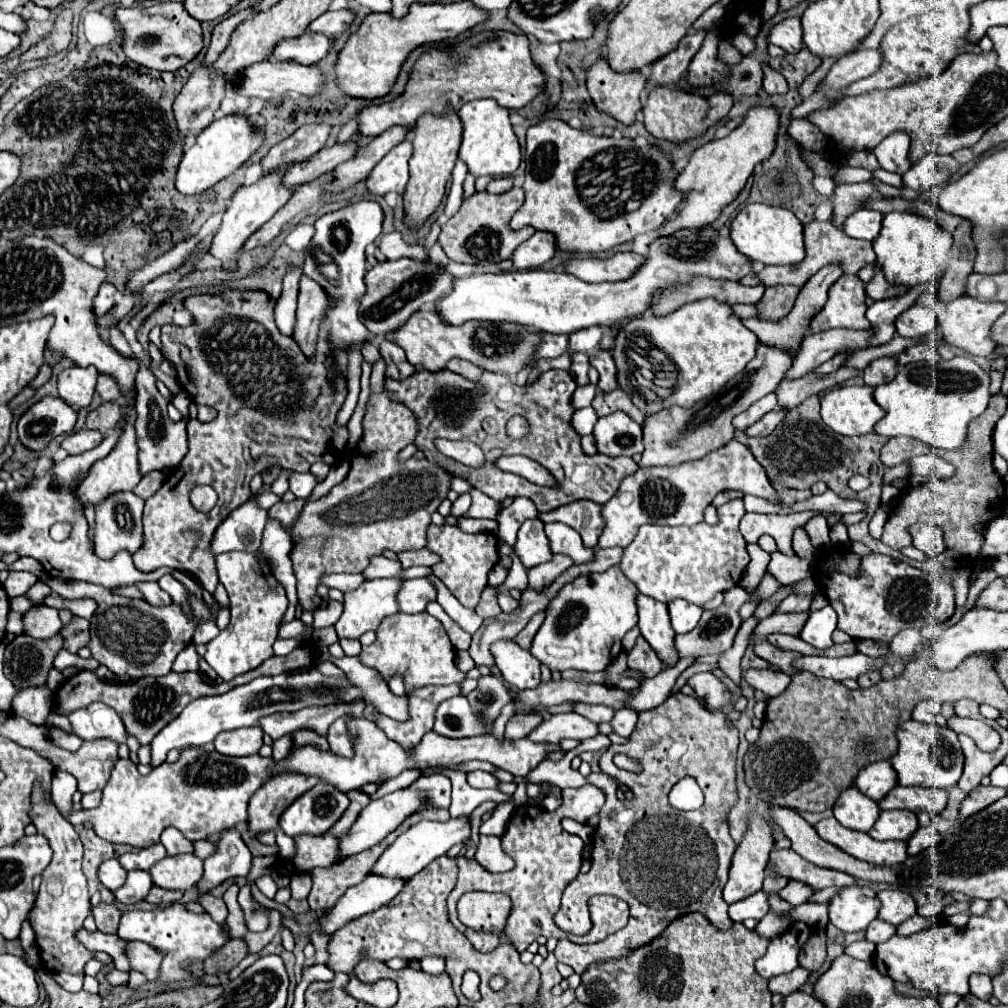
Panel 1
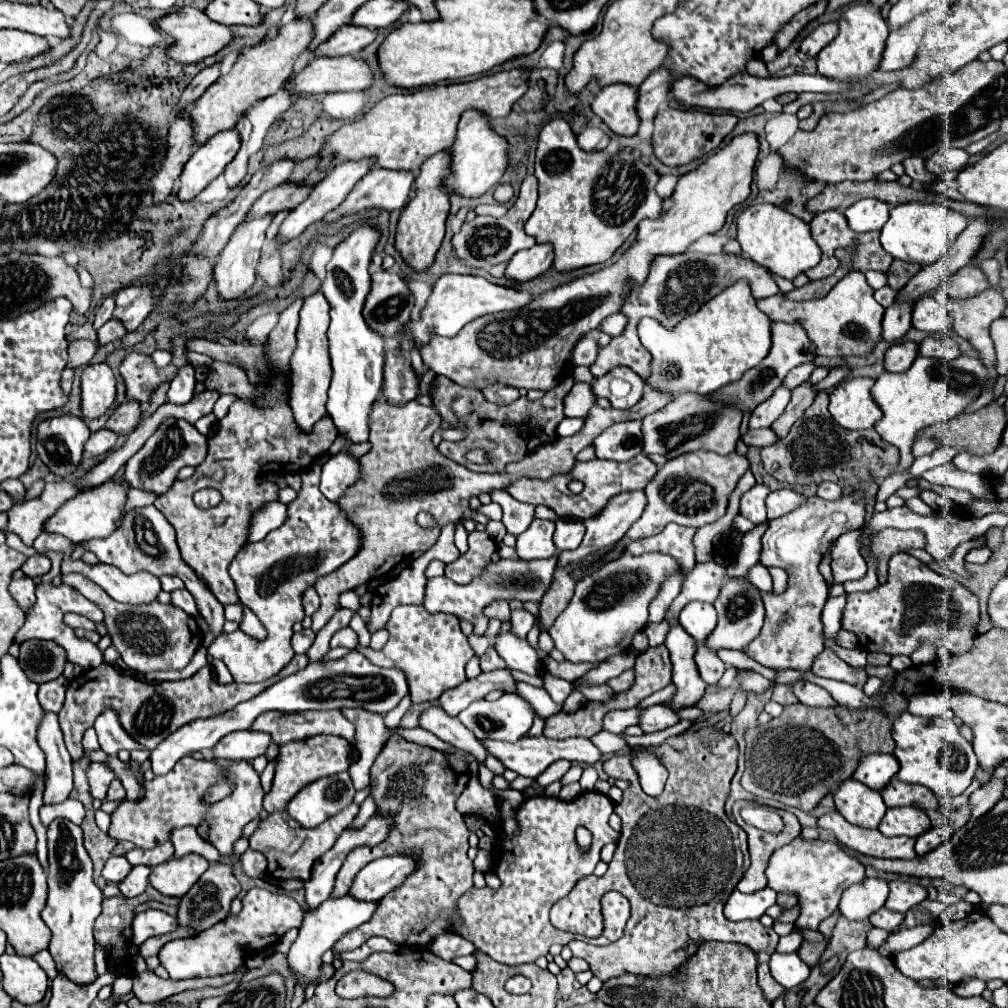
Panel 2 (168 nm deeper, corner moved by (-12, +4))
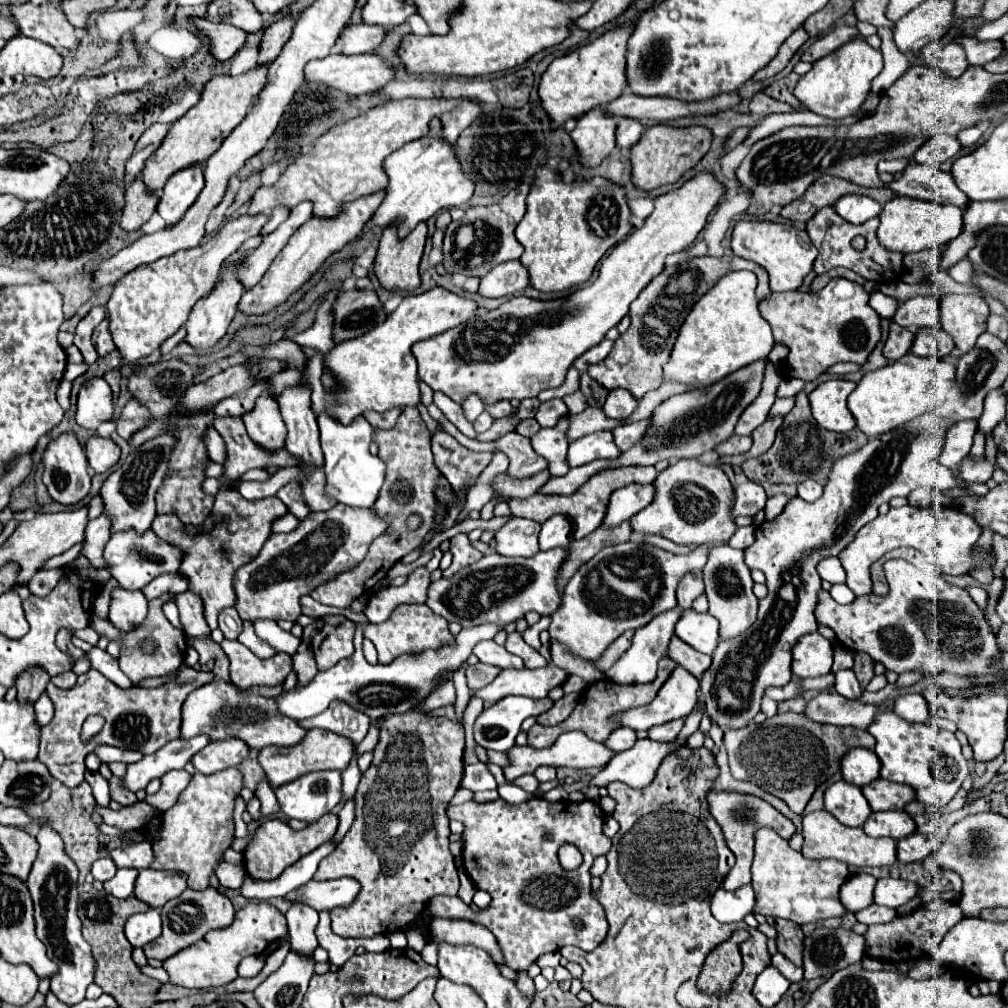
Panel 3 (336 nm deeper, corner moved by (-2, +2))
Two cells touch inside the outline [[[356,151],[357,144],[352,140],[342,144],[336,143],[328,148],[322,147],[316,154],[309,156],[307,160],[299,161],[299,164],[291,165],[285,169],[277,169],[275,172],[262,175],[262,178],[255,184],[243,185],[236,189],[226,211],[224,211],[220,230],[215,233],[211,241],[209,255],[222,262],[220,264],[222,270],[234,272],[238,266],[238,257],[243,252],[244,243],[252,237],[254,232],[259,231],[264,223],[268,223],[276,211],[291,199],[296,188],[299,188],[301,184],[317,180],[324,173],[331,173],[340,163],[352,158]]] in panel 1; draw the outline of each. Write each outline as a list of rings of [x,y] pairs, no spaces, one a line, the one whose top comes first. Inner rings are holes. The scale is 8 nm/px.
[[[352,140],[342,144],[336,143],[328,148],[322,147],[307,160],[299,161],[299,164],[287,168],[287,172],[282,176],[282,183],[285,188],[296,189],[301,184],[313,182],[324,173],[331,173],[340,163],[352,158],[356,151],[357,144]]]
[[[287,168],[277,169],[275,172],[262,175],[262,178],[255,184],[243,185],[235,190],[235,194],[232,195],[231,201],[224,211],[220,230],[215,233],[208,251],[210,256],[222,262],[220,264],[222,270],[228,270],[228,272],[236,270],[238,257],[243,252],[244,243],[252,237],[254,232],[259,231],[264,223],[268,223],[268,220],[274,216],[276,211],[291,199],[295,189],[285,188],[283,185],[282,176],[285,172],[287,172]]]

